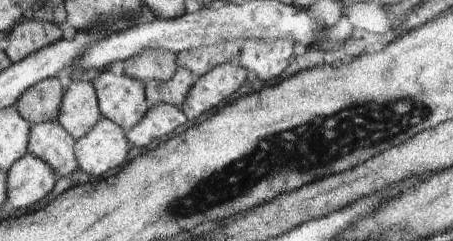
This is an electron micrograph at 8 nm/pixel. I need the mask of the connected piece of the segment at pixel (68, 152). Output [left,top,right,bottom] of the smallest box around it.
[28,122,78,179]

